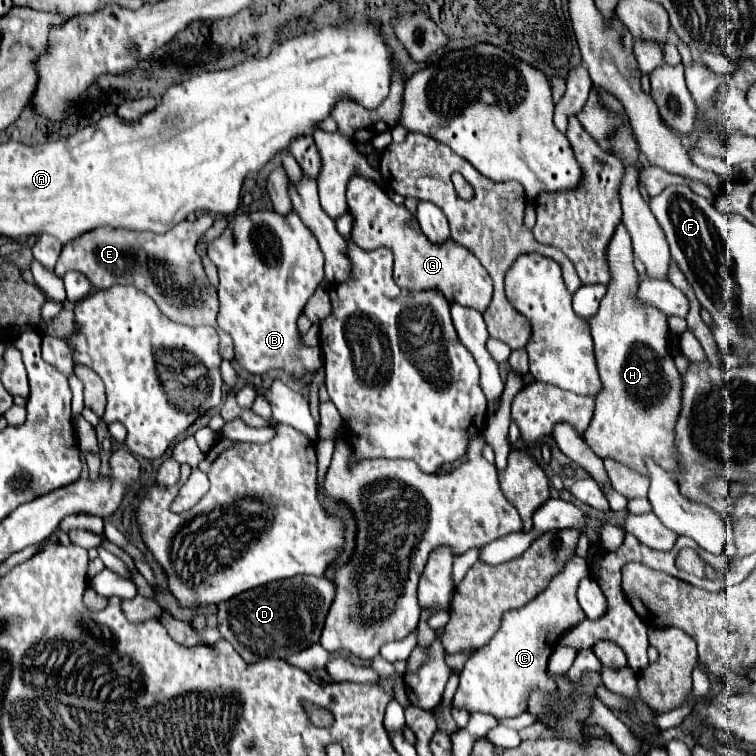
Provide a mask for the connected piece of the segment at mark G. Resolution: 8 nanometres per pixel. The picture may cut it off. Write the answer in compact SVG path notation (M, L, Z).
M351 178L347 190L347 206L355 218L351 238L363 250L389 248L395 256L393 280L403 290L427 290L437 288L451 304L457 302L483 313L493 295L493 281L471 250L455 240L433 244L425 238L417 226L417 218L401 204L395 204L373 180Z

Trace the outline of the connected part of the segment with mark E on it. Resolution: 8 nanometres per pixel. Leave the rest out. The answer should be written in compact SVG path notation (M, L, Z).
M201 214L195 222L179 222L165 234L155 234L149 230L111 230L109 226L97 228L63 246L55 274L63 278L69 270L79 270L93 282L93 288L97 290L105 290L115 284L137 286L155 300L167 318L187 326L205 324L217 330L217 292L207 284L203 264L195 252L197 240L207 228L211 228L211 224L213 216Z

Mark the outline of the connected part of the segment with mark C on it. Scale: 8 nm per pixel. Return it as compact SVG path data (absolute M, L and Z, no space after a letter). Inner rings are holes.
M575 556L537 598L519 610L505 612L497 634L465 662L453 706L465 706L471 712L485 712L497 718L515 718L527 710L531 692L541 690L545 694L555 694L557 682L547 672L547 660L557 640L585 620L585 612L577 602L577 586L587 576L587 562Z

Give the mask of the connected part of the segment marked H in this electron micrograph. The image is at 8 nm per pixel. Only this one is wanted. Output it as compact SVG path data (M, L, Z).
M619 222L615 228L615 234L607 246L605 254L611 280L607 284L607 294L601 300L599 312L589 320L591 324L591 336L595 342L595 358L597 368L601 376L601 392L595 398L595 414L593 420L585 432L587 446L601 458L613 458L615 462L649 476L649 470L645 466L645 458L651 458L661 468L665 468L669 474L677 476L681 472L679 466L679 452L675 446L675 424L681 414L681 390L683 390L683 378L679 370L675 368L673 356L667 350L667 316L657 308L637 302L637 286L641 282L635 266L633 266L633 250L631 250L631 236L627 236L625 224Z

